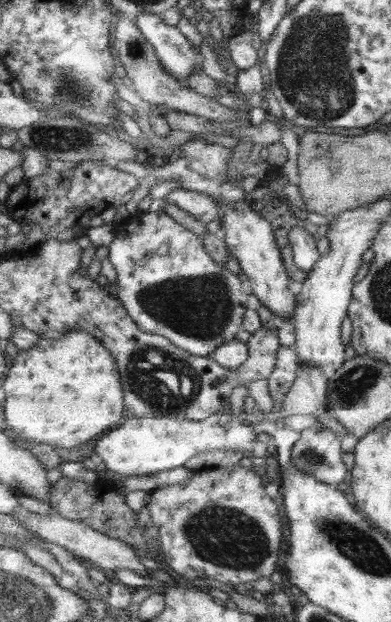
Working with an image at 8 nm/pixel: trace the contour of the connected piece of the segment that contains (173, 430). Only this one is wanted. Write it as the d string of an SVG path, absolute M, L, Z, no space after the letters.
M213 414L204 420L182 417L133 417L125 419L118 427L101 435L95 447L96 460L102 468L122 476L155 475L159 471L183 467L187 461L205 451L235 451L250 457L251 442L263 437L247 422L236 427L223 426L223 414Z

